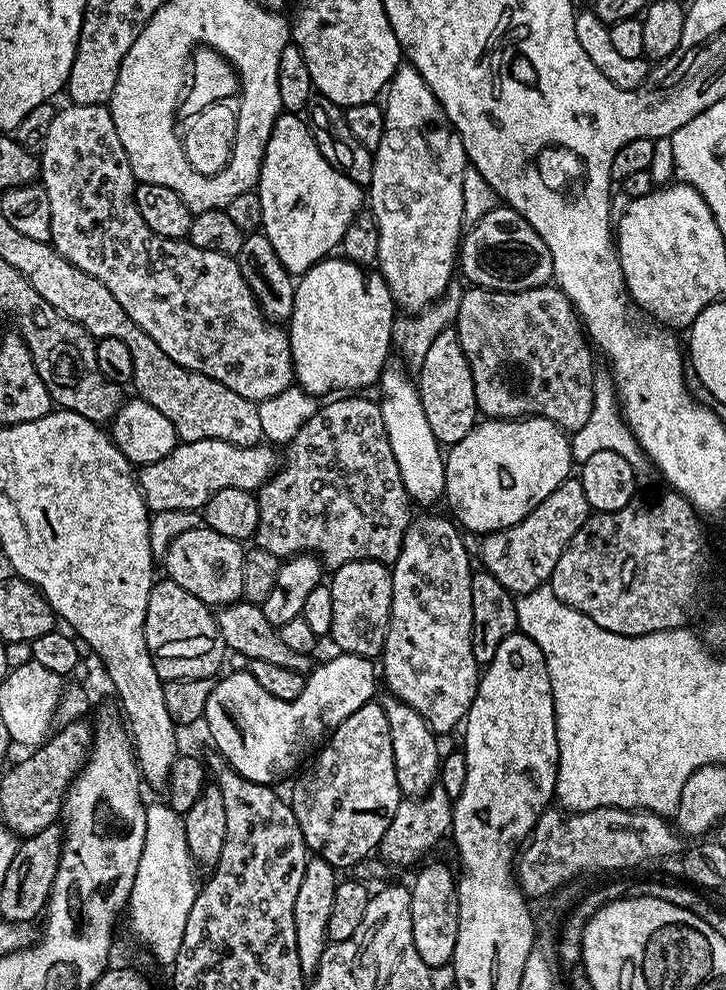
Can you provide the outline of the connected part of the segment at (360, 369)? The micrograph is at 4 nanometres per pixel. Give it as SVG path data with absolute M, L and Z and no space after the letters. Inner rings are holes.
M325 258L318 261L295 281L294 310L287 329L295 383L317 398L343 393L340 392L343 388L364 390L360 388L368 388L371 384L373 387L383 374L385 365L389 363L388 351L391 353L394 348L392 321L397 319L398 305L392 299L387 282L379 271L367 272L345 258L336 259Z

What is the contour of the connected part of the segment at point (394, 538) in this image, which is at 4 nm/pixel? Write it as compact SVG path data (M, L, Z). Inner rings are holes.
M352 394L349 400L340 400L344 398L332 398L327 401L328 405L324 405L317 409L317 412L314 418L310 418L310 422L306 422L306 426L302 426L302 430L298 430L298 434L292 439L291 444L287 445L286 452L288 452L288 461L283 461L282 467L277 471L276 475L272 477L271 480L268 480L266 483L262 485L262 487L258 490L258 499L260 501L260 521L258 522L258 530L256 531L256 535L254 537L255 547L261 548L262 550L270 550L270 554L274 554L275 556L279 556L281 558L291 558L293 556L298 556L301 554L315 554L329 569L335 570L341 568L343 564L346 562L350 562L351 560L376 560L379 564L393 565L398 558L398 554L402 550L402 542L404 541L404 535L406 534L406 530L408 529L409 524L412 523L414 519L414 511L412 512L413 505L409 503L406 499L402 476L399 474L398 463L394 460L394 453L390 448L390 440L387 438L386 428L383 426L382 414L380 413L380 405L376 400L363 400L363 395L360 394Z

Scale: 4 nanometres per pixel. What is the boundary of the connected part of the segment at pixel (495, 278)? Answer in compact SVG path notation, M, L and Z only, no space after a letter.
M507 206L491 208L477 224L471 225L463 233L458 249L458 268L459 271L464 271L469 285L490 288L494 292L521 292L531 288L543 288L553 279L552 255L546 242L542 242L535 230Z

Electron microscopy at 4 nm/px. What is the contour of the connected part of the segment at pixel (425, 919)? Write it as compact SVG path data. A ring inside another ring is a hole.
M440 864L425 866L418 870L421 871L410 886L412 929L418 956L433 969L451 961L454 946L457 944L456 878Z

